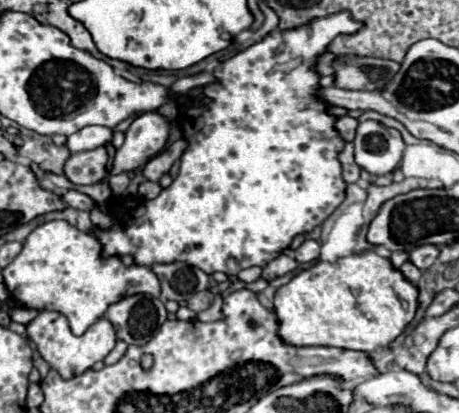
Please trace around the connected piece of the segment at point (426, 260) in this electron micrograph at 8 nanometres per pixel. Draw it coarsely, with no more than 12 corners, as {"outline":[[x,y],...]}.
{"outline":[[426,243],[412,249],[408,259],[428,269],[440,255],[436,245]]}

